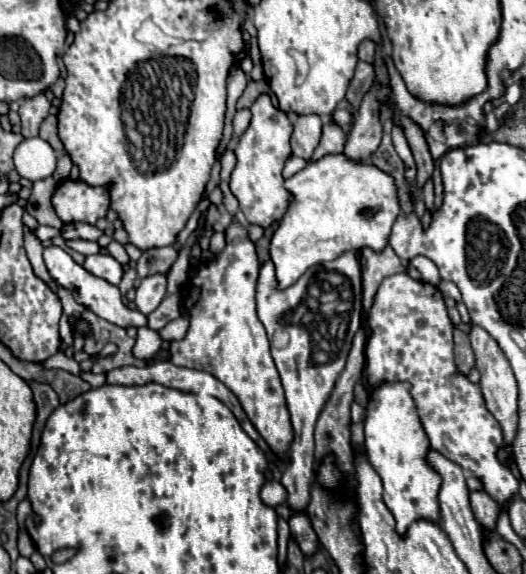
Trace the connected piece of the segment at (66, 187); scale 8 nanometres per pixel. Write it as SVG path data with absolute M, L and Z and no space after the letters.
M65 179L53 193L53 207L65 225L89 223L95 225L107 217L111 199L107 187L91 187L81 179Z

